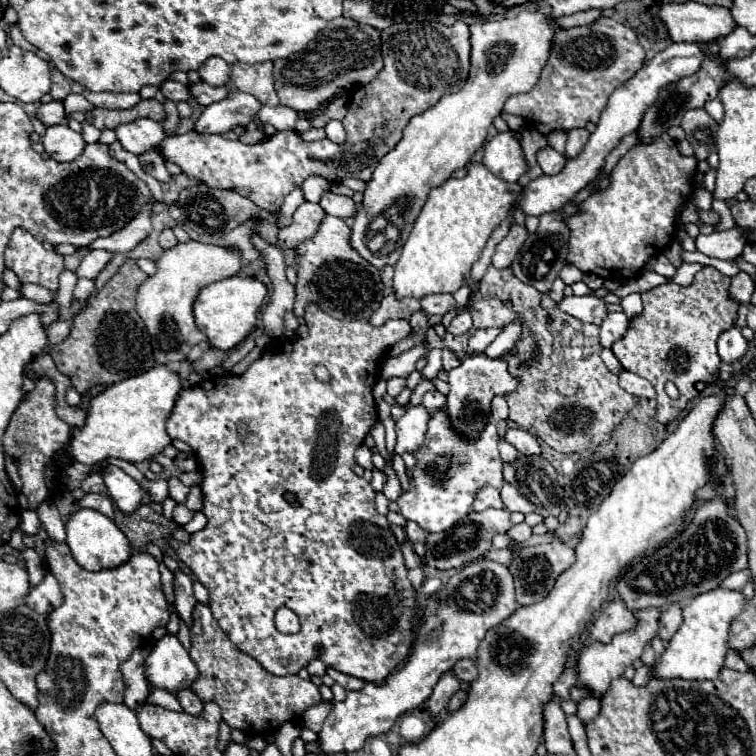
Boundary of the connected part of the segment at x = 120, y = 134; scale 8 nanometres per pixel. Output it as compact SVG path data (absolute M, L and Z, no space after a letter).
M135 119L131 123L123 123L115 129L115 133L123 149L133 155L141 155L153 149L165 137L161 123L151 119Z

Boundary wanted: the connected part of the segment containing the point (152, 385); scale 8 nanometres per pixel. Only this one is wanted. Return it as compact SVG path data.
M155 365L155 369L149 369L139 377L129 377L107 387L91 399L85 425L71 437L67 455L85 465L93 465L109 457L119 457L131 463L153 459L171 443L165 431L165 421L175 405L179 389L181 381L177 373L171 373L165 365Z

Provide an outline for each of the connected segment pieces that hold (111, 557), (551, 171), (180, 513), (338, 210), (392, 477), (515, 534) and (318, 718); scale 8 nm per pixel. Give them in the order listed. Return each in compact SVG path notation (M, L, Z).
M77 509L67 519L67 545L75 557L75 561L85 567L87 571L101 571L101 569L113 569L121 563L125 563L131 555L131 547L127 537L117 529L117 525L105 517L103 513L95 509Z
M547 145L547 147L537 151L537 163L539 163L539 167L543 169L545 175L557 175L557 173L563 171L567 159L565 159L565 155L557 153L553 147Z
M177 505L175 511L173 511L173 521L175 521L179 527L187 525L187 523L191 521L191 517L193 517L193 511L189 511L185 505Z
M327 191L319 205L323 207L325 213L333 215L333 217L339 217L339 219L345 219L345 217L351 217L355 213L355 203L351 197L345 197L345 195L337 195L337 193L331 193Z
M385 461L383 473L385 473L385 477L387 477L383 495L385 495L389 501L395 501L395 499L401 495L401 483L399 483L399 477L397 477L395 469L391 469L391 463L389 463L389 461Z
M519 523L519 525L513 525L509 531L513 541L527 541L531 537L531 527L527 523Z
M321 701L321 703L313 705L313 707L309 707L303 713L303 727L311 729L313 733L319 733L321 727L323 727L323 721L329 715L331 709L333 709L333 701Z

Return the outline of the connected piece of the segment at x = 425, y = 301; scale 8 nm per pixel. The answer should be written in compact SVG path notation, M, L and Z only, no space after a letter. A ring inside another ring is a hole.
M441 293L441 295L427 295L421 299L421 311L431 317L431 315L445 315L451 309L451 295Z

